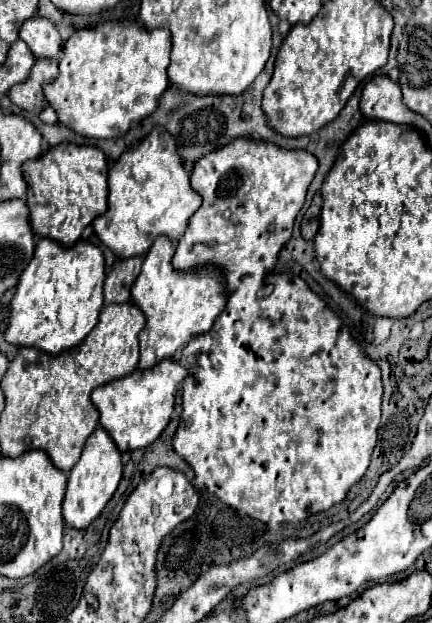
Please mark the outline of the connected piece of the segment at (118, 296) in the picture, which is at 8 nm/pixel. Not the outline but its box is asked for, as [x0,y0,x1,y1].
[104,256,142,304]

